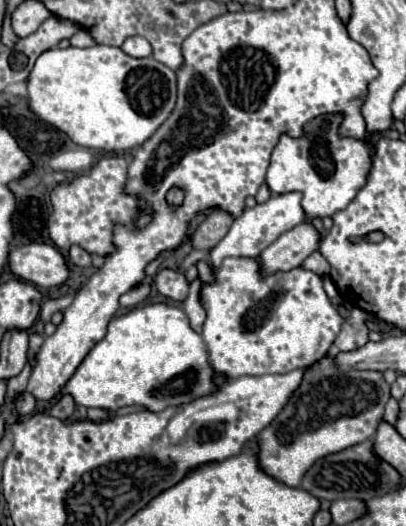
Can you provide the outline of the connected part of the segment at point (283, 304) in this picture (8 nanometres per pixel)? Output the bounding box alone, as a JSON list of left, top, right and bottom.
[200,258,342,378]

